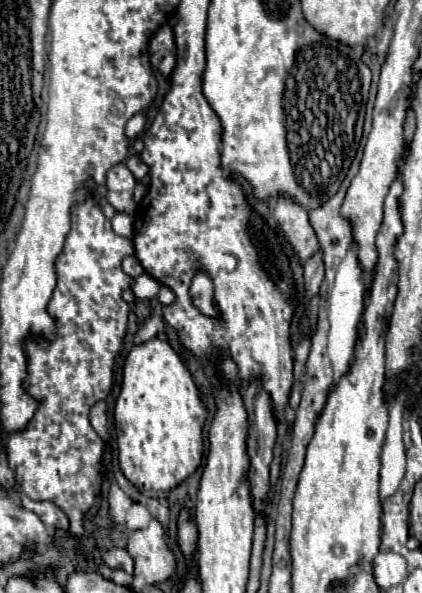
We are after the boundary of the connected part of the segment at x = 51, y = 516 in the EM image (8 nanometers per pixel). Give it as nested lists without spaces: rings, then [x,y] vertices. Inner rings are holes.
[[[19,492],[19,496],[21,496],[23,508],[33,510],[33,512],[43,520],[43,524],[53,526],[53,528],[59,528],[59,530],[65,530],[65,528],[69,526],[67,516],[65,516],[63,510],[57,508],[55,504],[51,504],[51,502],[35,502],[35,500],[29,500],[29,498],[27,498],[25,494],[21,494],[21,492]]]

